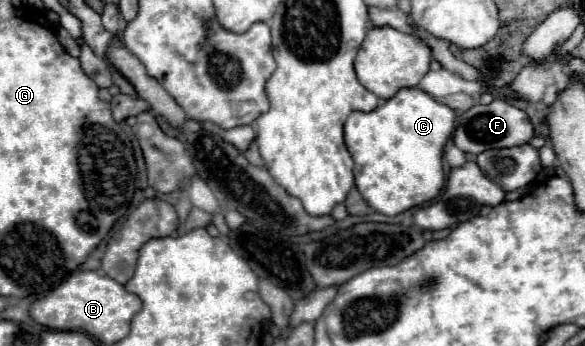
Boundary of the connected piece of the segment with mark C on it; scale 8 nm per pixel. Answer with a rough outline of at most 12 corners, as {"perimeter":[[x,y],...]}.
{"perimeter":[[416,87],[350,113],[362,199],[398,215],[438,197],[456,113]]}

